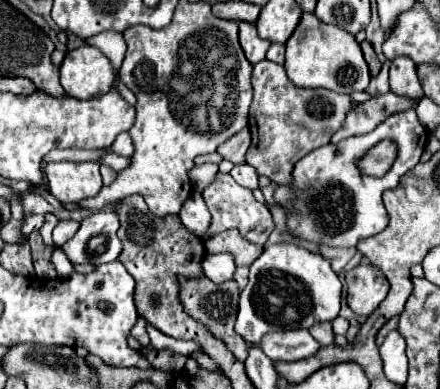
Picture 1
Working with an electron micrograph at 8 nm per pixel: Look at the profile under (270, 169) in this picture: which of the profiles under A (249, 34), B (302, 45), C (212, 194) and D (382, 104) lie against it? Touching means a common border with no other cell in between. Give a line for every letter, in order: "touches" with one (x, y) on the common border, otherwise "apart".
A: touches (258, 61)
B: touches (309, 87)
C: apart
D: touches (342, 122)

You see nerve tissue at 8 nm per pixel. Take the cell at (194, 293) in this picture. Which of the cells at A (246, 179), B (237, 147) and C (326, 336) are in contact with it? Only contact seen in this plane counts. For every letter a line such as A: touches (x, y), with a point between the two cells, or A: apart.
A: apart
B: apart
C: apart

